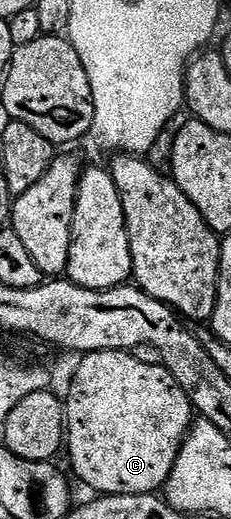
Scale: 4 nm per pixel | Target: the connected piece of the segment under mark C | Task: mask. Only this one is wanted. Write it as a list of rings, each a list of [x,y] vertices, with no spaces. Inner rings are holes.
[[[93,351],[82,356],[79,368],[71,379],[71,392],[65,395],[65,455],[71,458],[75,466],[75,475],[83,483],[88,483],[100,496],[104,495],[150,495],[158,492],[164,486],[169,473],[175,464],[175,458],[179,452],[179,446],[183,444],[183,438],[193,422],[193,408],[185,389],[177,385],[177,381],[162,365],[145,365],[137,361],[127,351]]]

